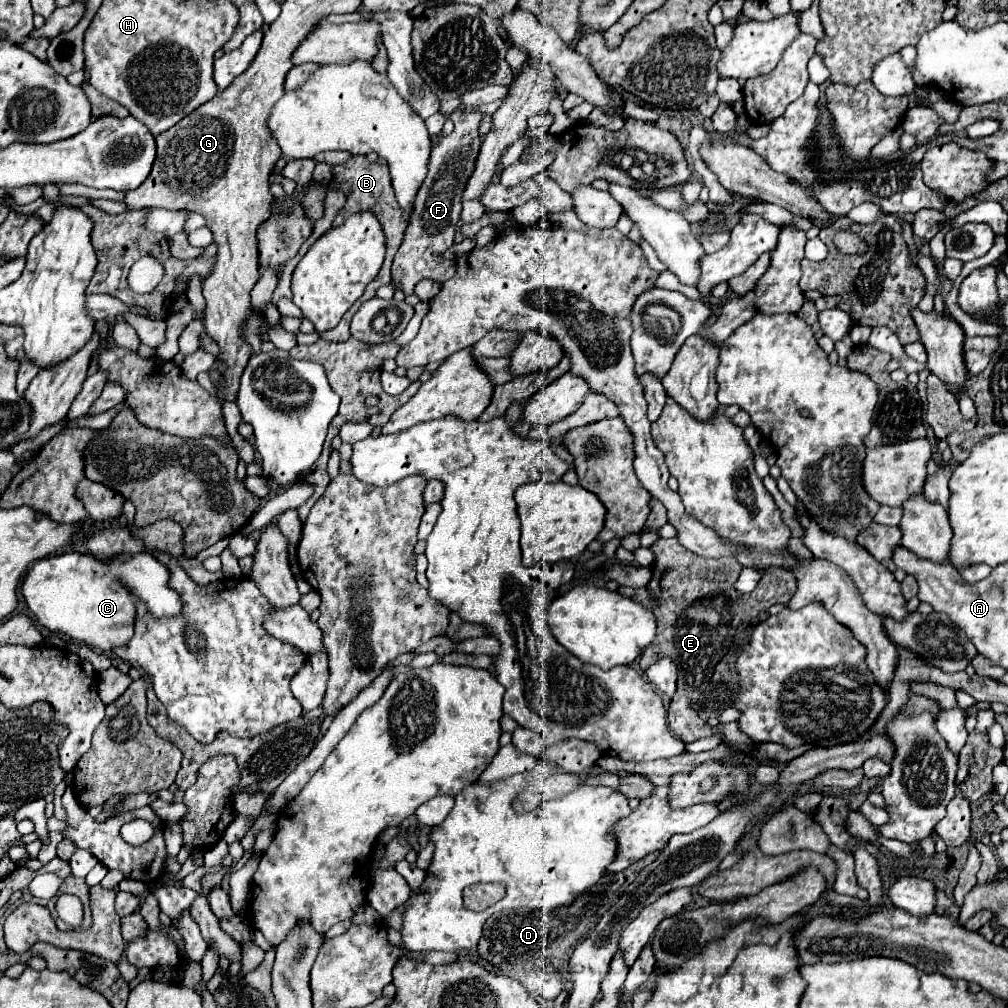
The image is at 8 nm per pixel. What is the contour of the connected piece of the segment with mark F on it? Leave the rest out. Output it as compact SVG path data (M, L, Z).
M455 112L451 114L455 124L453 134L445 136L435 144L429 158L429 174L415 198L415 210L409 218L409 226L405 230L405 238L393 258L391 266L391 284L401 290L405 296L413 292L413 286L425 276L437 276L437 282L445 282L455 274L455 264L443 260L439 254L445 252L455 238L459 214L461 214L461 194L469 176L473 174L475 160L479 156L481 138L477 134L479 128L479 112Z

